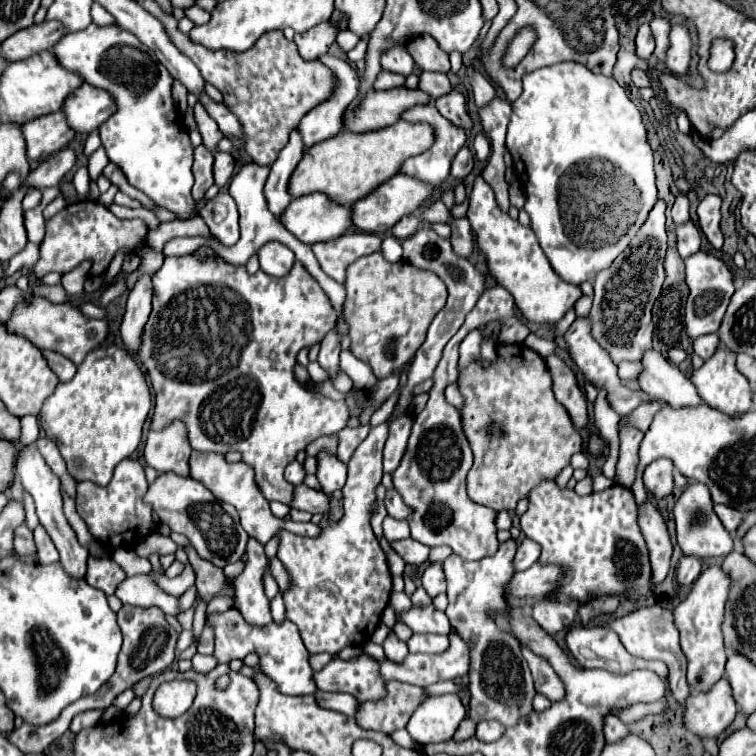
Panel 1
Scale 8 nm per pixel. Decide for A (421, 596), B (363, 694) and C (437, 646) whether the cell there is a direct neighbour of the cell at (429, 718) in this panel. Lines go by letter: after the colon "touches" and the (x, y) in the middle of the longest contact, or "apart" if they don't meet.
A: apart
B: apart
C: apart

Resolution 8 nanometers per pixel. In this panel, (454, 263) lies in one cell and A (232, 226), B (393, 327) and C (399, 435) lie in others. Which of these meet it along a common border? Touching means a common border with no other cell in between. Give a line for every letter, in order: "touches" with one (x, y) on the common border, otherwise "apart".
A: apart
B: touches (440, 309)
C: touches (398, 415)

